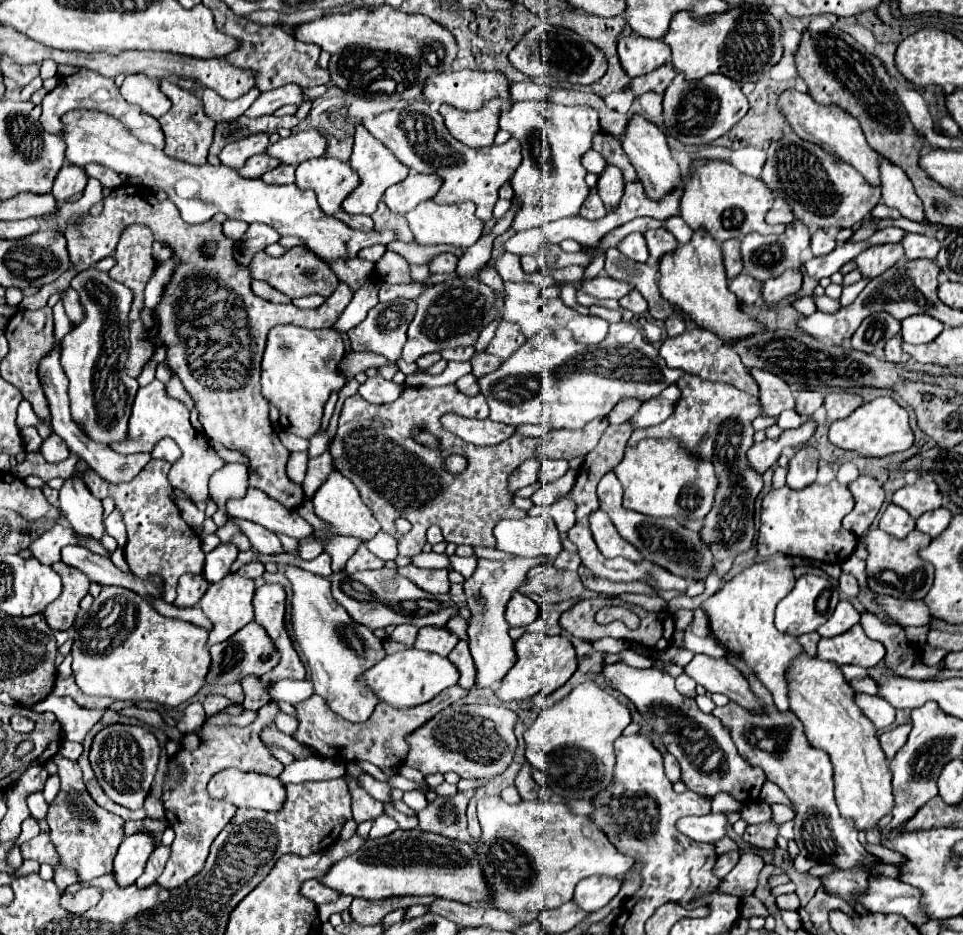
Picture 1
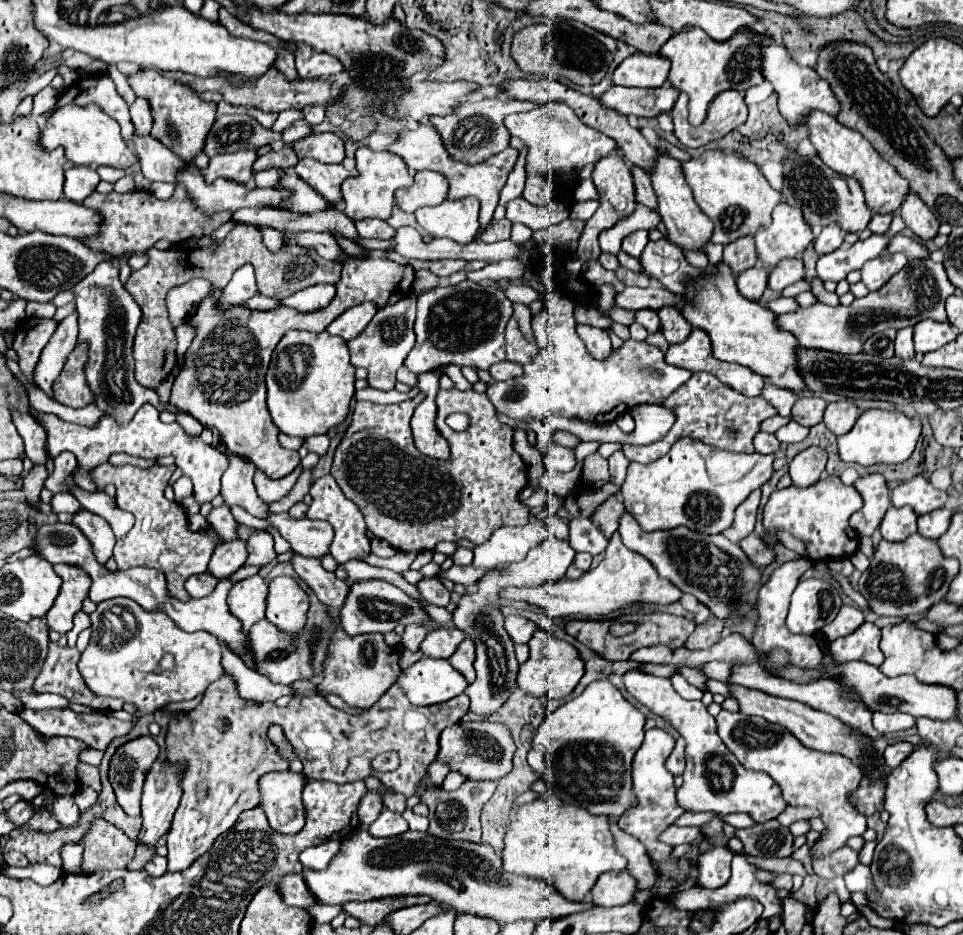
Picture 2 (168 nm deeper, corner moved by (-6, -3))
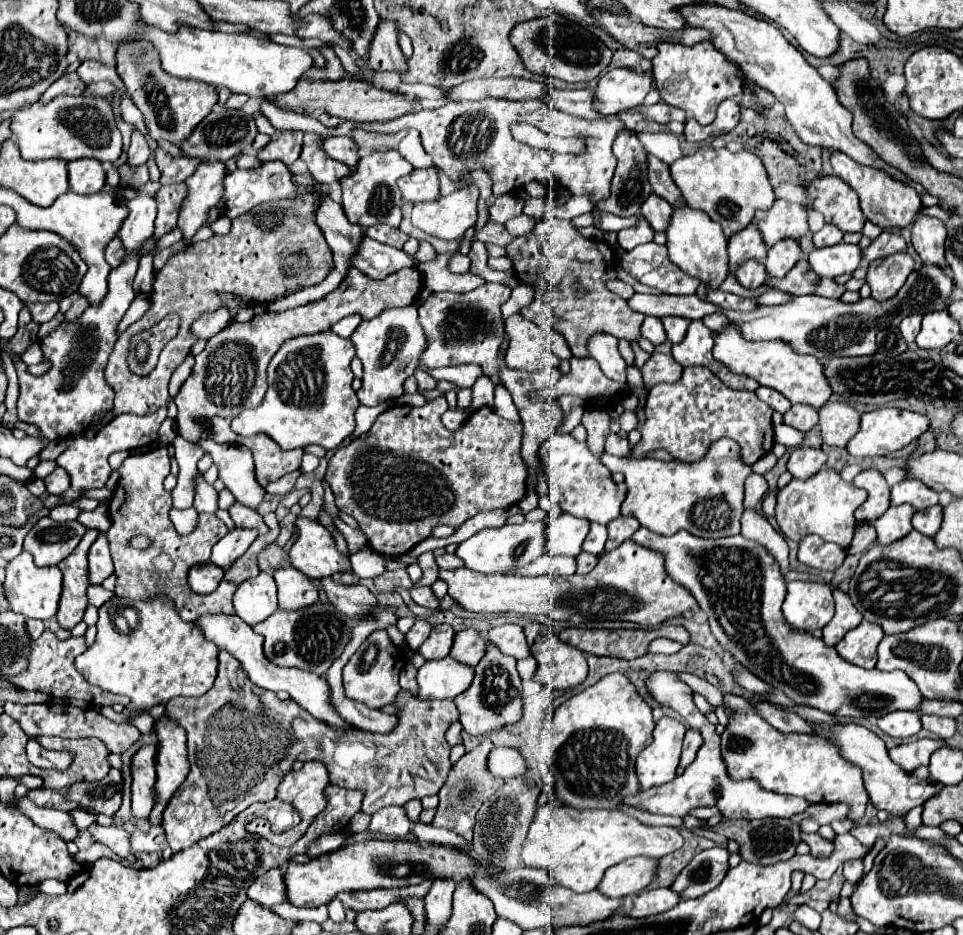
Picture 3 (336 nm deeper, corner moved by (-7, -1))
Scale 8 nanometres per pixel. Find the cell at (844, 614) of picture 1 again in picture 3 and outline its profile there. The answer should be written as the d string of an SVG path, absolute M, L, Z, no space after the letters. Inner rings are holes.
M834 589L834 601L836 601L836 615L822 629L824 641L828 645L836 645L850 629L854 629L856 625L862 623L862 615L858 613L858 609L854 607L854 603L850 601L850 597L846 593L842 593L840 589Z

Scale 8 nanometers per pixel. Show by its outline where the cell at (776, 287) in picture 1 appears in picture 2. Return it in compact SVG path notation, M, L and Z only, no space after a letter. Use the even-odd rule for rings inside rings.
M779 261L775 269L769 273L769 287L781 293L787 285L803 279L803 261Z

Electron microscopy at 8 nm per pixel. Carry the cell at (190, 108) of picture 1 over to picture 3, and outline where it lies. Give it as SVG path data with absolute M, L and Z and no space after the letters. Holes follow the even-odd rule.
M122 43L118 45L118 53L116 53L116 69L118 75L122 77L132 101L136 103L136 107L142 111L144 115L144 123L148 129L148 135L154 141L170 141L174 145L180 145L182 141L188 139L188 135L192 135L192 131L196 129L196 125L212 111L212 107L218 103L218 93L212 85L206 83L198 83L192 79L176 79L172 75L168 75L162 67L160 61L156 59L156 51L152 51L152 47L148 47L148 43Z

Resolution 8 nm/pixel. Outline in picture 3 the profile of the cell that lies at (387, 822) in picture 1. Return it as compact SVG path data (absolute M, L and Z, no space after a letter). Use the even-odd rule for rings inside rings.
M384 807L372 815L368 829L388 837L406 837L410 831L410 819L406 817L404 807Z

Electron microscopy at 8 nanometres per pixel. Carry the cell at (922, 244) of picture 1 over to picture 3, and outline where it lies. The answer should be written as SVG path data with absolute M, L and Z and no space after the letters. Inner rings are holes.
M884 231L884 233L880 233L880 237L876 237L872 241L872 245L868 249L864 249L864 261L888 257L888 255L898 253L898 251L906 251L906 239L898 233Z

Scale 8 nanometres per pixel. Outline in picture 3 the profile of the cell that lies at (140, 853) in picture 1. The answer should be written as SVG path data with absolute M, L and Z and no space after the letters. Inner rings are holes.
M166 715L156 721L156 735L158 735L158 755L156 755L156 799L150 811L148 821L152 825L162 825L162 813L172 799L172 795L184 783L190 761L188 761L188 747L186 747L186 731L176 723L170 721Z

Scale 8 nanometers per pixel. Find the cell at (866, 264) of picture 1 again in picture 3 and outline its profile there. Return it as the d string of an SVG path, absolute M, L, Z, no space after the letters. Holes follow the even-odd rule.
M894 253L884 259L876 259L868 265L866 281L874 299L888 299L904 285L904 279L914 269L914 261L908 253Z

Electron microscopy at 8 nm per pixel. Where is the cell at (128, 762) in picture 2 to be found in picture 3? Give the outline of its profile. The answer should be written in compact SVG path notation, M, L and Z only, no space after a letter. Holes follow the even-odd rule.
M144 745L136 751L130 763L132 775L132 815L148 819L148 811L152 809L152 783L156 781L154 771L156 745Z

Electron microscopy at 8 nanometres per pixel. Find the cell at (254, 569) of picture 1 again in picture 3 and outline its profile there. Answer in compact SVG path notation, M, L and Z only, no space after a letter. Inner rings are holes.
M234 503L234 507L230 507L230 515L232 515L236 527L256 529L260 535L266 535L268 533L268 525L264 523L264 519L256 511L250 511L250 507L244 507L240 503Z

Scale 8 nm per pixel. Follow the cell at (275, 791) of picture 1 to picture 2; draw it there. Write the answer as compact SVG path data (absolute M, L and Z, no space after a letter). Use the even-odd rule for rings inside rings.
M283 771L283 773L267 773L259 779L261 789L261 807L267 813L271 829L277 833L299 833L305 825L305 809L303 809L303 785L307 777L303 773Z

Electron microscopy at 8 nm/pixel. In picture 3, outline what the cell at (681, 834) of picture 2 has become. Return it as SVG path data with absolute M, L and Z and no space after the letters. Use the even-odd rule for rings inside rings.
M548 801L546 805L538 807L534 821L530 825L528 837L520 847L520 859L526 867L540 867L546 869L560 885L576 891L586 893L598 887L604 871L624 859L630 857L654 857L660 859L684 845L684 837L680 829L676 827L646 827L640 821L620 813L620 811L608 811L608 809L572 809L566 805L560 805L558 801Z

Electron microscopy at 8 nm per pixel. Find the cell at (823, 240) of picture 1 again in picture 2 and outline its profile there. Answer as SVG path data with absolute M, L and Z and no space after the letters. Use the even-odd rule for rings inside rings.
M829 225L823 227L823 231L819 233L819 237L815 239L815 251L819 255L831 253L835 249L839 249L843 245L843 231L839 229L839 225Z

